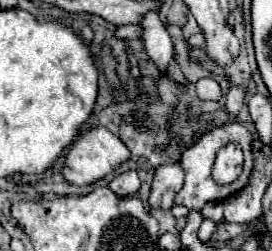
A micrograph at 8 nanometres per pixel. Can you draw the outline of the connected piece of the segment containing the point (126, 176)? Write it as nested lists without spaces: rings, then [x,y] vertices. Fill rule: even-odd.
[[[127,171],[127,173],[117,175],[117,177],[111,181],[111,185],[109,185],[109,189],[111,189],[115,195],[119,195],[119,197],[133,195],[133,193],[139,191],[139,187],[141,187],[141,181],[139,181],[139,177],[137,177],[135,171]]]

